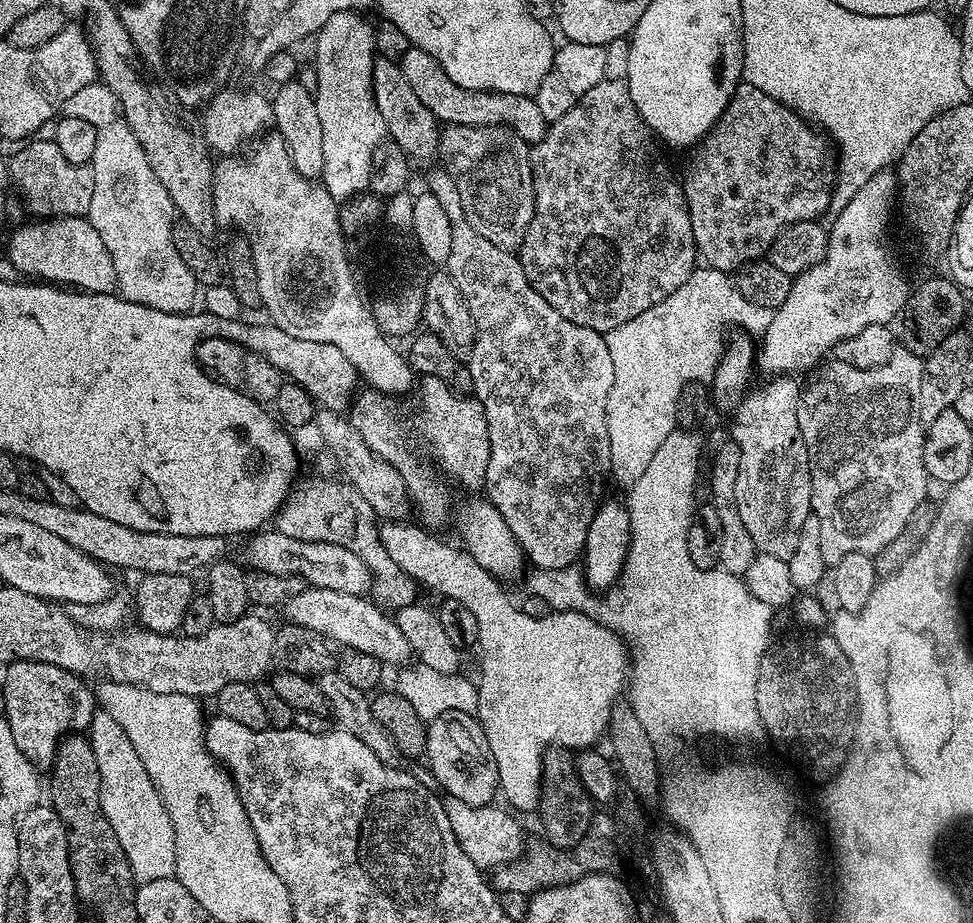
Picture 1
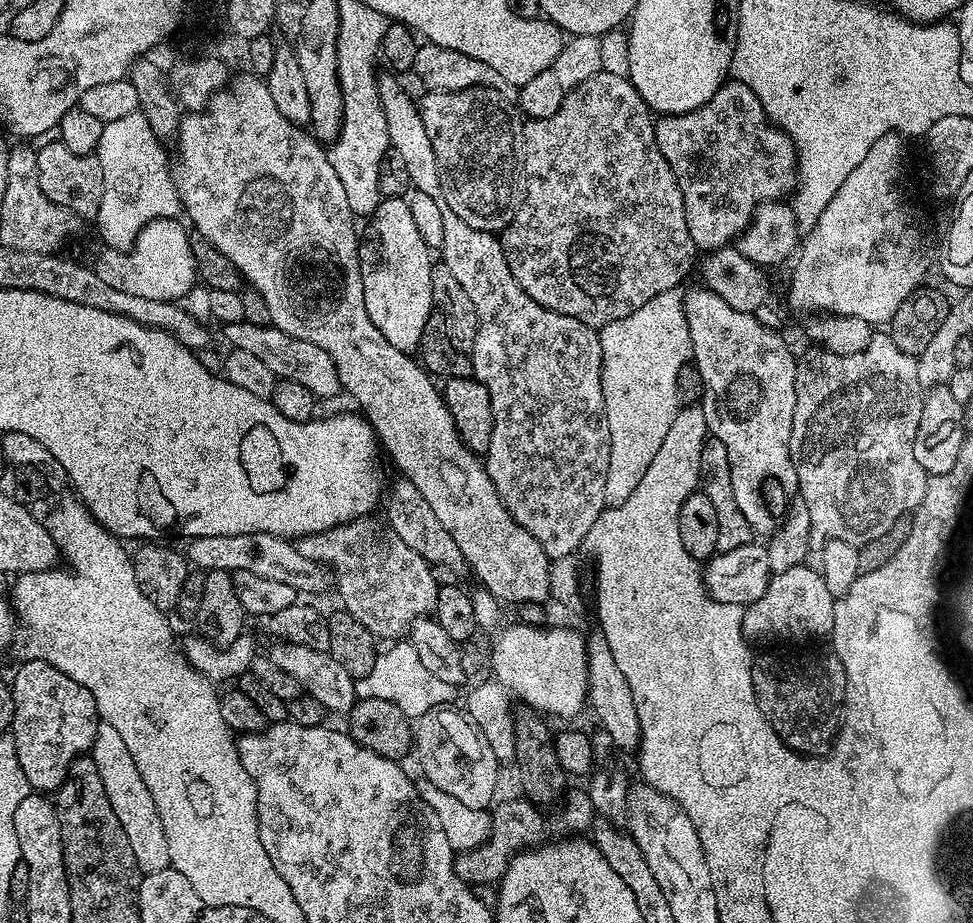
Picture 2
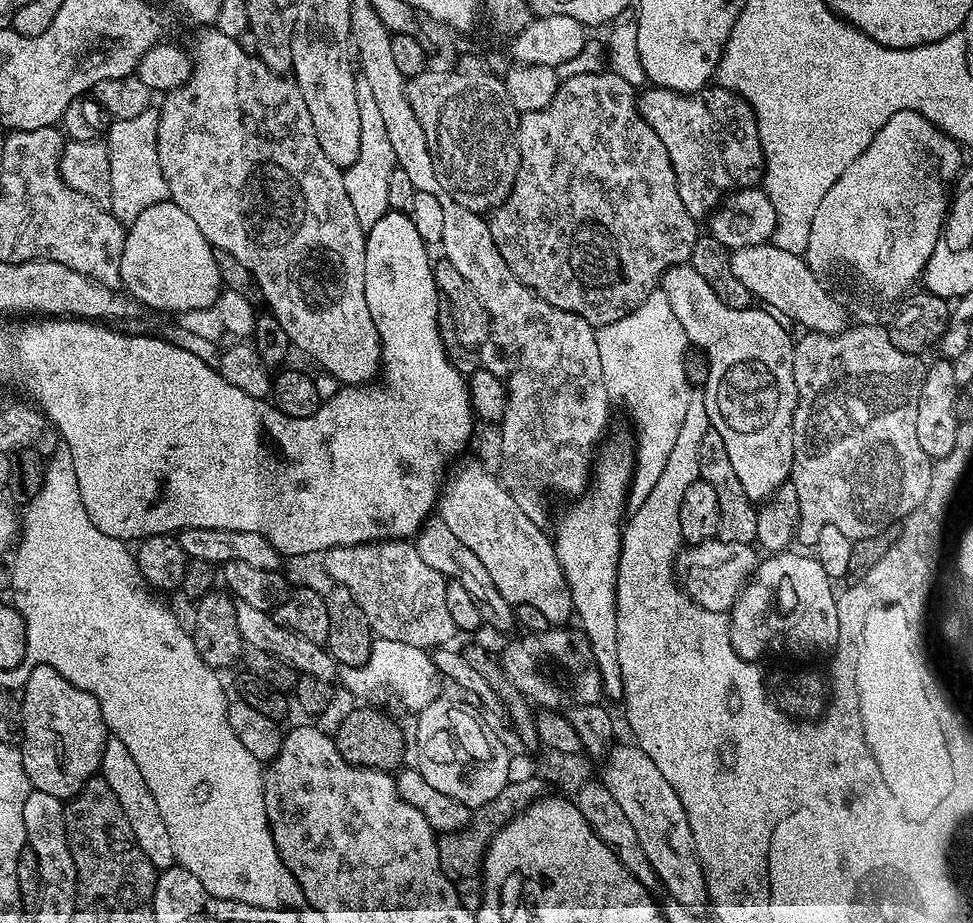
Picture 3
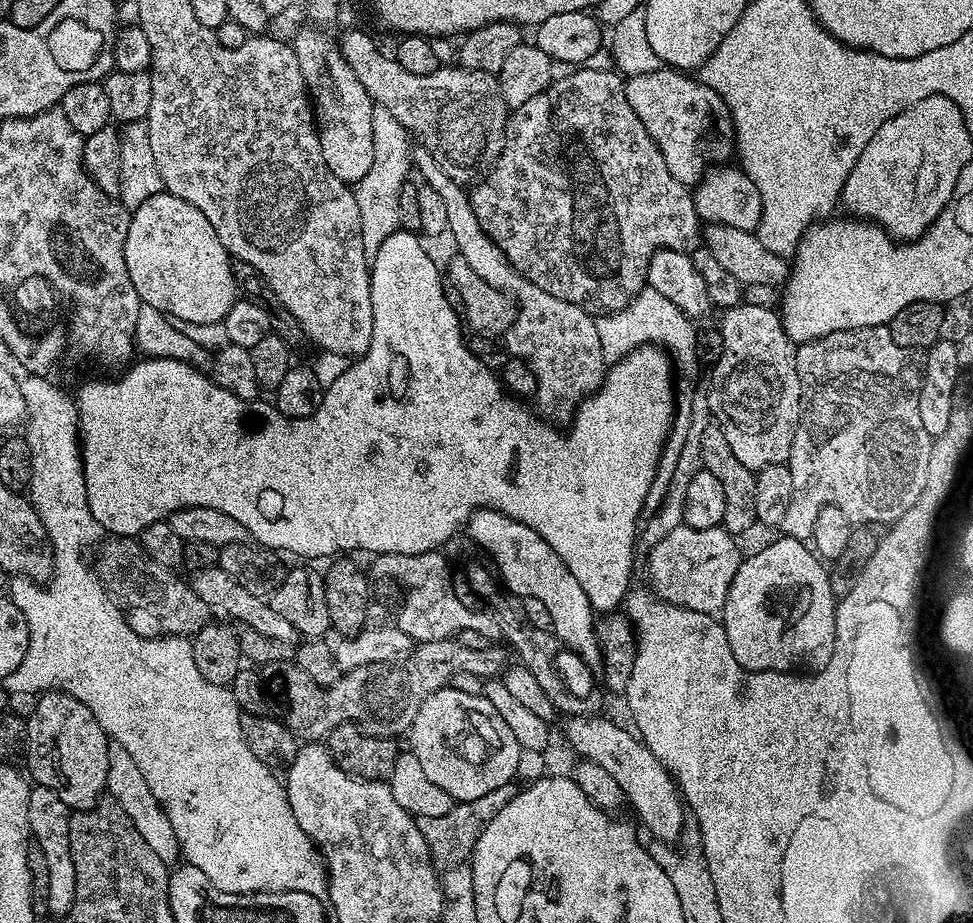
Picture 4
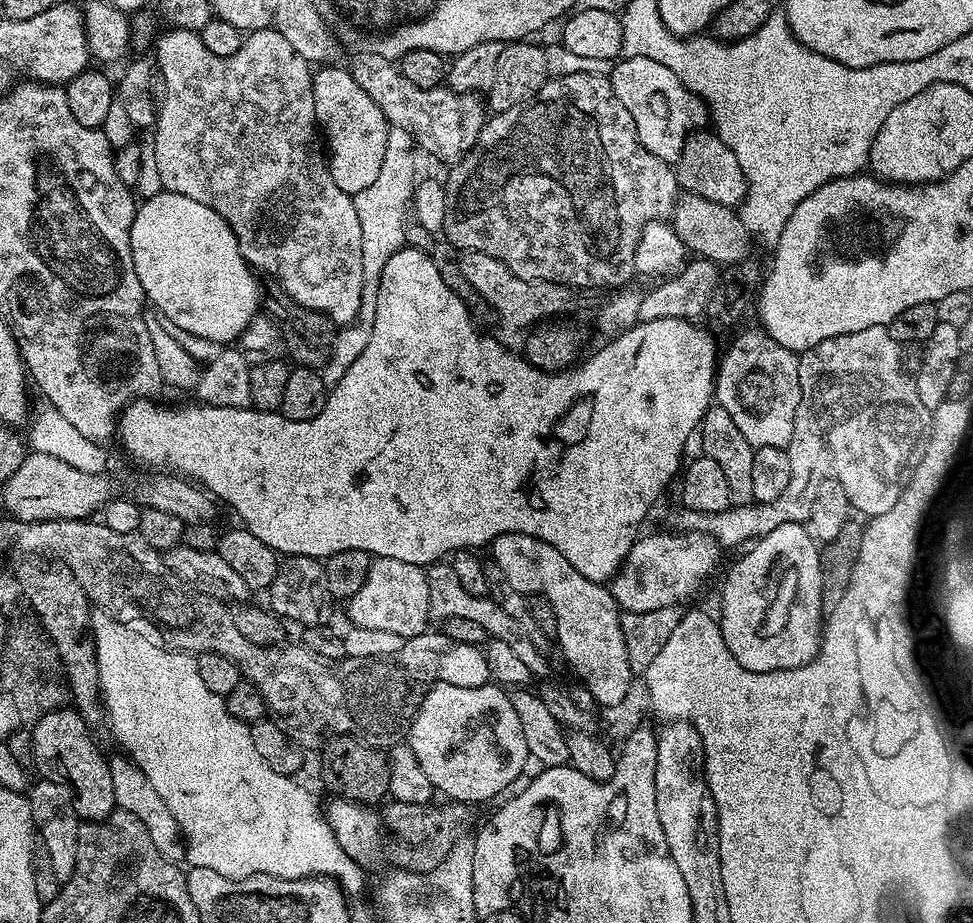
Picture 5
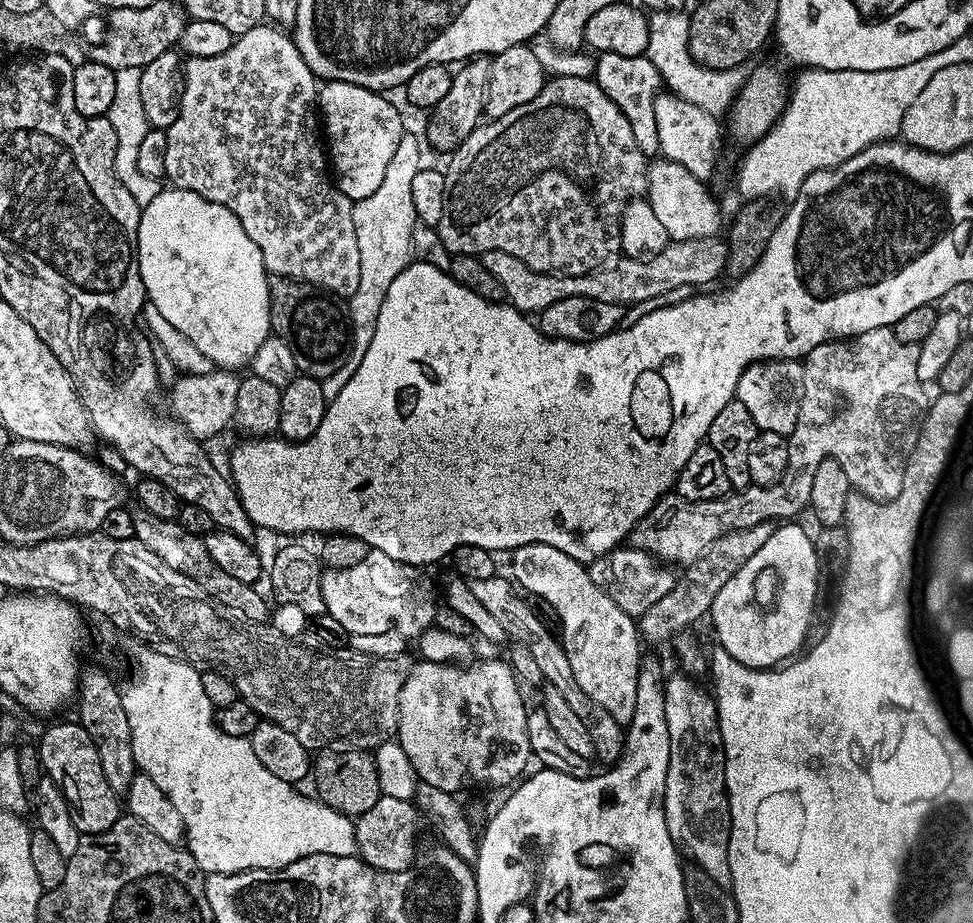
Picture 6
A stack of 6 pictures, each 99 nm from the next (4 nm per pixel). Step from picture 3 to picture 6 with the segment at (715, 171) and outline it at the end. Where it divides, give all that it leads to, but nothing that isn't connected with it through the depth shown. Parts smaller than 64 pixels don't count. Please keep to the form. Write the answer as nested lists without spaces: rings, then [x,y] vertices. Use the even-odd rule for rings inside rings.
[[[601,52],[595,57],[596,73],[594,79],[604,93],[626,114],[626,122],[630,122],[630,130],[634,130],[634,138],[644,155],[652,158],[660,152],[658,140],[658,122],[654,120],[654,102],[662,91],[662,79],[647,55],[627,56],[613,52]]]

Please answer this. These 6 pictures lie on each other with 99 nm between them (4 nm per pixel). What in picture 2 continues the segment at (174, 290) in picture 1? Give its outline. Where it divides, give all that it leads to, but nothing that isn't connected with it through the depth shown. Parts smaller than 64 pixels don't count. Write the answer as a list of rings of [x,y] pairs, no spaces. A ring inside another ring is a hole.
[[[139,110],[103,128],[101,141],[94,153],[103,176],[102,202],[98,206],[94,224],[104,239],[103,243],[119,253],[131,248],[136,235],[151,220],[172,218],[181,211],[180,199],[172,181],[170,160],[166,158],[161,144],[149,120]]]

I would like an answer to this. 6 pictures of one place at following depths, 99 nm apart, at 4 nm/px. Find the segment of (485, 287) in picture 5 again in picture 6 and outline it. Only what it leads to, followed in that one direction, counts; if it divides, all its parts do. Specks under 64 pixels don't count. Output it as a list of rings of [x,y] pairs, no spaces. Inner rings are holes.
[[[720,236],[698,238],[697,240],[674,240],[669,242],[658,254],[643,260],[620,258],[605,267],[597,268],[595,272],[587,272],[581,276],[562,276],[555,272],[535,272],[530,270],[530,266],[526,266],[526,262],[522,262],[522,258],[518,258],[514,254],[506,254],[506,250],[490,250],[483,253],[482,256],[486,270],[490,270],[490,274],[494,274],[494,278],[498,278],[498,282],[502,282],[502,290],[504,291],[507,303],[525,314],[539,314],[546,310],[548,306],[553,305],[554,302],[559,302],[562,298],[571,298],[574,295],[581,295],[582,298],[597,299],[601,302],[629,306],[643,302],[648,298],[655,298],[658,295],[666,294],[667,292],[673,294],[679,293],[679,288],[692,290],[695,289],[692,288],[695,284],[708,286],[711,285],[708,284],[711,280],[716,280],[719,276],[721,278],[727,266],[727,258],[728,246]]]

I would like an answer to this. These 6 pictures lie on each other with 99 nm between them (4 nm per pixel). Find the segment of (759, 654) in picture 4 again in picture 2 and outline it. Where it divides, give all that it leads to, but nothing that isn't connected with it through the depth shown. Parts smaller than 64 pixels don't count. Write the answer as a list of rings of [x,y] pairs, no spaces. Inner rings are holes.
[[[807,563],[794,566],[785,572],[777,572],[772,577],[770,586],[758,602],[747,605],[744,614],[744,635],[756,640],[816,640],[819,636],[833,635],[836,622],[834,620],[834,610],[836,609],[837,597],[830,594],[826,588],[824,577],[820,575],[815,567],[808,568]]]

